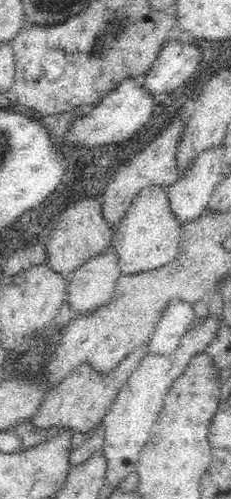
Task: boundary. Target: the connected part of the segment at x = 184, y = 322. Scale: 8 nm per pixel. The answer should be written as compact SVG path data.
M177 297L171 299L157 323L156 332L151 335L151 352L172 352L195 318L193 303Z

